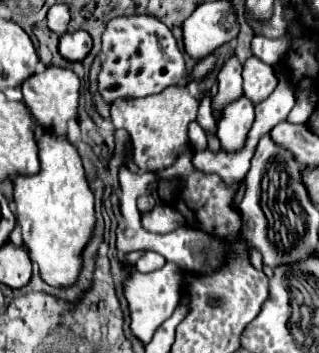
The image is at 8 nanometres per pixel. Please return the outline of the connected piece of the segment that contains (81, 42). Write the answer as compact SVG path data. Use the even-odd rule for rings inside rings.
M85 31L65 33L59 39L59 53L69 61L81 61L91 49L91 37Z

